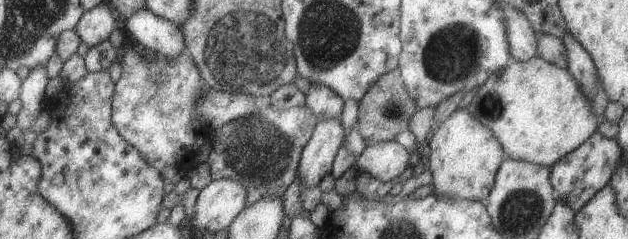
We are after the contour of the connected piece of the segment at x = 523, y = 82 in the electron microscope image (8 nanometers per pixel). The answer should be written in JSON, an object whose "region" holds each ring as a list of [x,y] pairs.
{"region":[[[537,55],[528,59],[526,62],[520,62],[514,60],[509,65],[505,66],[499,71],[494,71],[489,74],[489,77],[481,84],[477,91],[472,94],[472,99],[469,104],[466,105],[466,110],[473,119],[479,121],[495,136],[495,139],[499,142],[499,145],[503,148],[503,157],[511,158],[514,160],[521,160],[532,164],[539,164],[550,168],[556,163],[558,159],[561,159],[566,153],[573,151],[576,147],[579,147],[598,127],[594,114],[590,112],[590,107],[585,96],[582,94],[580,87],[575,83],[575,80],[571,77],[568,70],[557,67],[548,61],[545,61],[541,56]]]}

